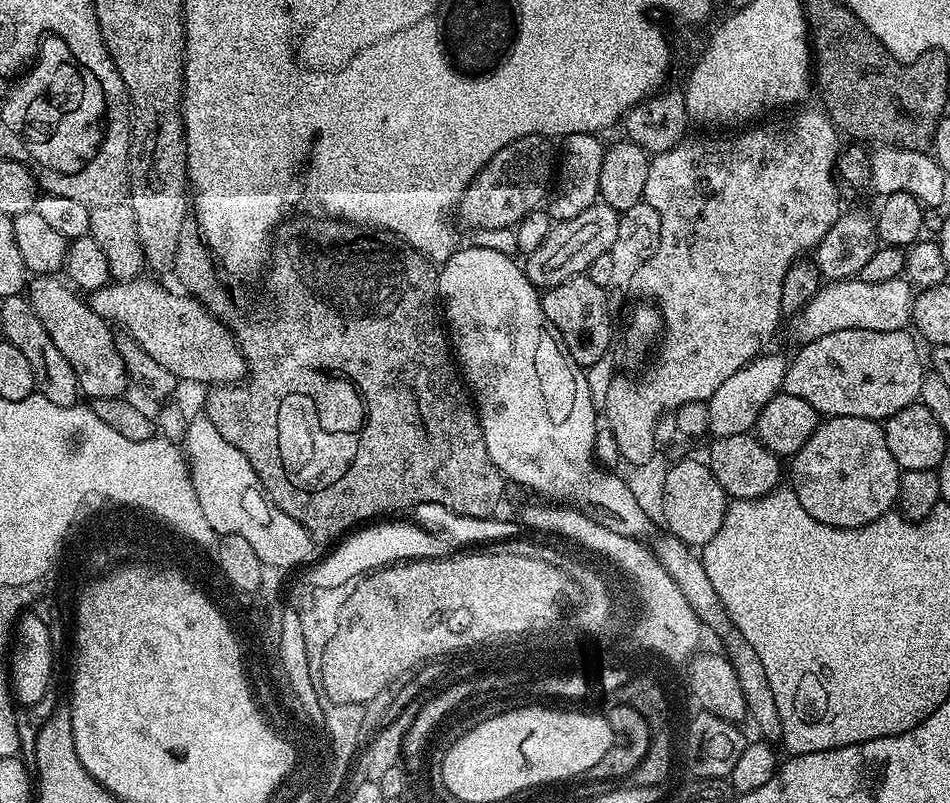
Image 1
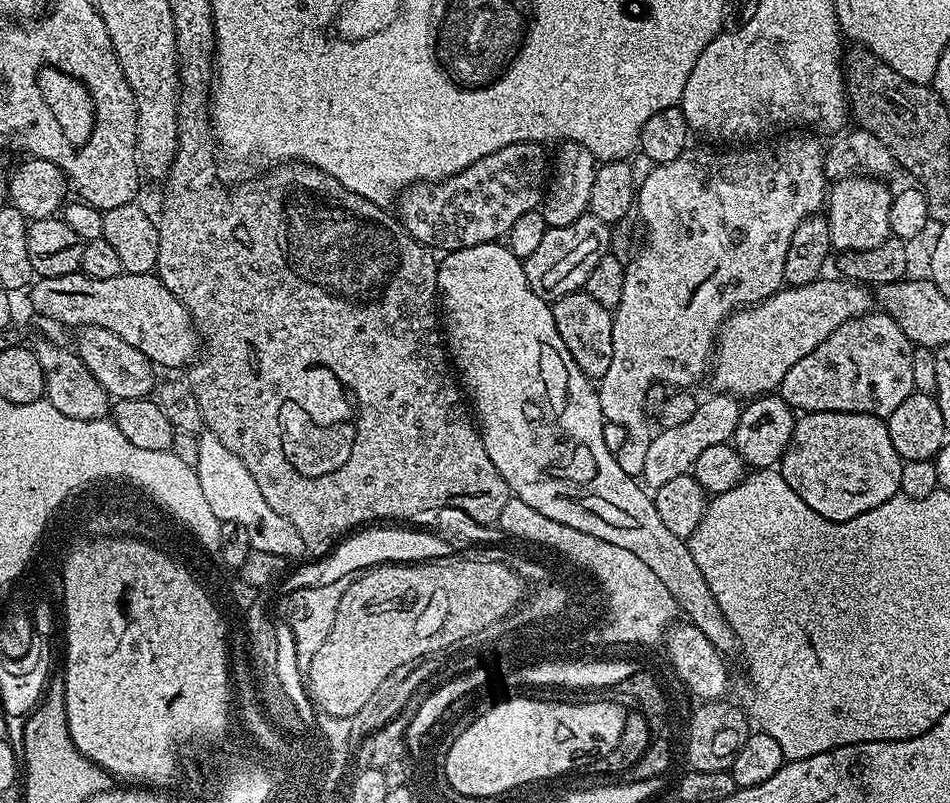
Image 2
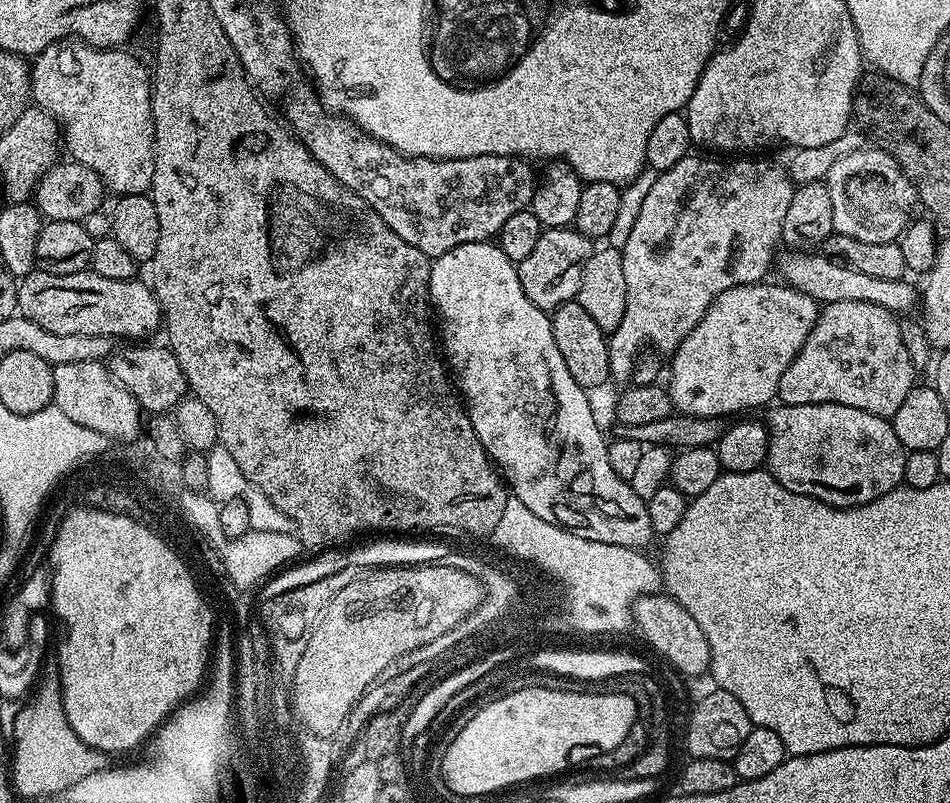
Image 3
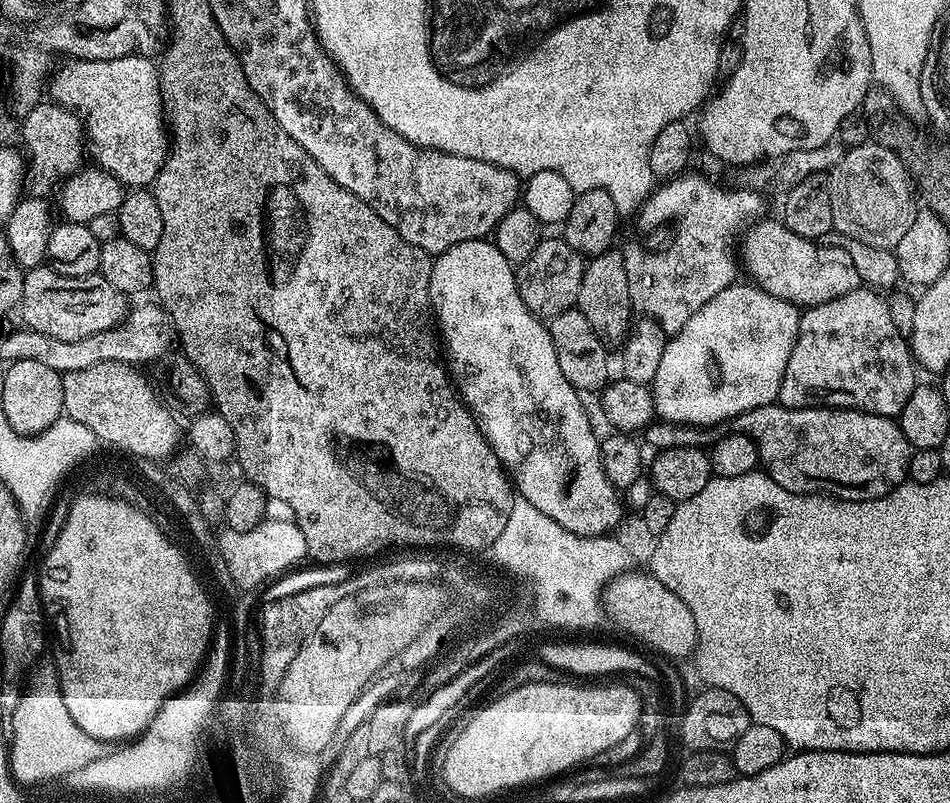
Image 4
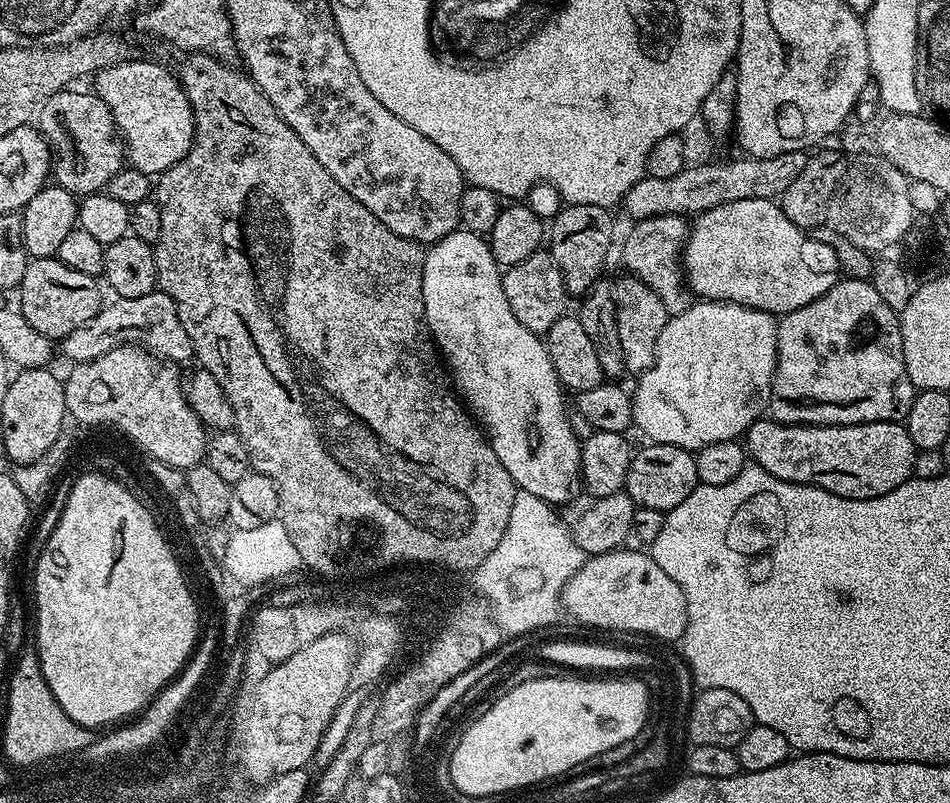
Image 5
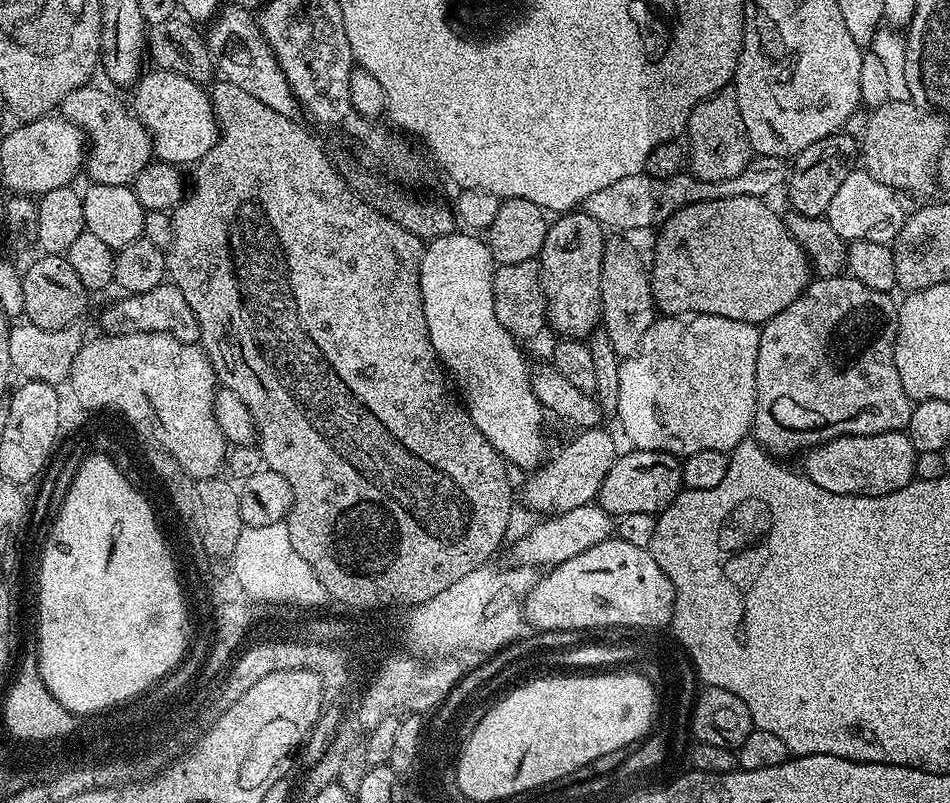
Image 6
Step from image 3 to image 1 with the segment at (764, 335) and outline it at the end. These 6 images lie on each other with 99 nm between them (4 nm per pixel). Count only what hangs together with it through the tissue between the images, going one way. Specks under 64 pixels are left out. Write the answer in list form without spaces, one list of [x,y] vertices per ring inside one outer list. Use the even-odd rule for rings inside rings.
[[[859,278],[825,283],[795,317],[796,336],[800,342],[817,340],[834,330],[878,330],[898,332],[909,327],[912,318],[914,288],[907,279],[890,282],[862,282]]]

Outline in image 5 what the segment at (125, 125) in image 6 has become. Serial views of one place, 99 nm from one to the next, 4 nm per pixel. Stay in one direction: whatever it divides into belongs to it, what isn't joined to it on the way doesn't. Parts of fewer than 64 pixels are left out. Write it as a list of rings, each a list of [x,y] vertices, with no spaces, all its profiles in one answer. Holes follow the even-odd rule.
[[[63,90],[48,98],[38,117],[38,127],[41,136],[48,142],[54,157],[54,180],[59,187],[65,188],[77,198],[92,195],[93,192],[105,191],[114,178],[126,166],[126,149],[120,131],[112,117],[112,111],[102,102],[102,98],[95,91],[72,92]]]

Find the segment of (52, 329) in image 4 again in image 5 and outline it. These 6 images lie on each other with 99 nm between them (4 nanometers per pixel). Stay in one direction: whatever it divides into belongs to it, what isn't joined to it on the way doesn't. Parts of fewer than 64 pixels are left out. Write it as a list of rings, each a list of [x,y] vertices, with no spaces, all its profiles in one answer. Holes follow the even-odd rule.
[[[47,256],[41,260],[29,259],[26,274],[18,289],[20,295],[19,312],[38,330],[38,334],[49,338],[63,338],[74,330],[86,326],[100,313],[102,299],[97,277],[78,274],[70,270],[58,258]]]

